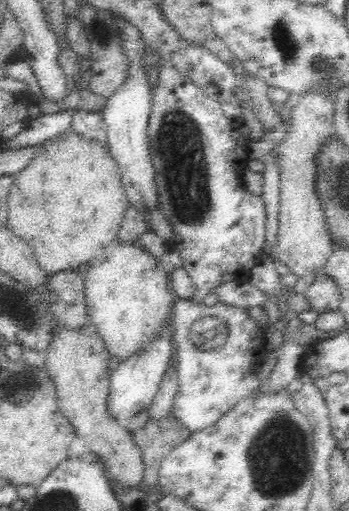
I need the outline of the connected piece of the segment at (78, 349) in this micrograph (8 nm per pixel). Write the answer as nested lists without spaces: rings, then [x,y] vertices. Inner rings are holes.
[[[93,325],[82,330],[58,329],[52,334],[54,334],[52,342],[47,352],[42,355],[42,359],[45,372],[52,377],[56,386],[59,411],[73,425],[76,436],[84,440],[90,452],[101,456],[104,468],[111,480],[129,488],[141,486],[145,470],[142,452],[133,442],[132,433],[120,426],[119,422],[109,414],[107,400],[110,392],[110,372],[107,365],[110,354],[105,348],[103,339],[97,335],[97,329]]]

